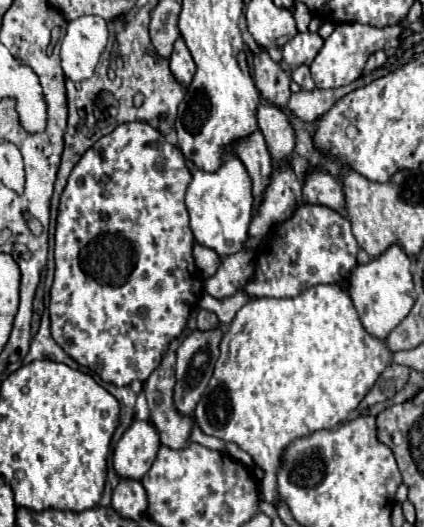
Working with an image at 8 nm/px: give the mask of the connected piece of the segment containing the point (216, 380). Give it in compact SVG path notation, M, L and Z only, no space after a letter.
M314 285L294 299L250 299L236 313L220 341L220 357L194 411L194 421L204 433L240 445L264 469L262 496L275 505L279 496L276 469L280 451L296 437L338 427L358 409L360 401L390 363L392 353L386 339L366 333L348 289L342 285Z

